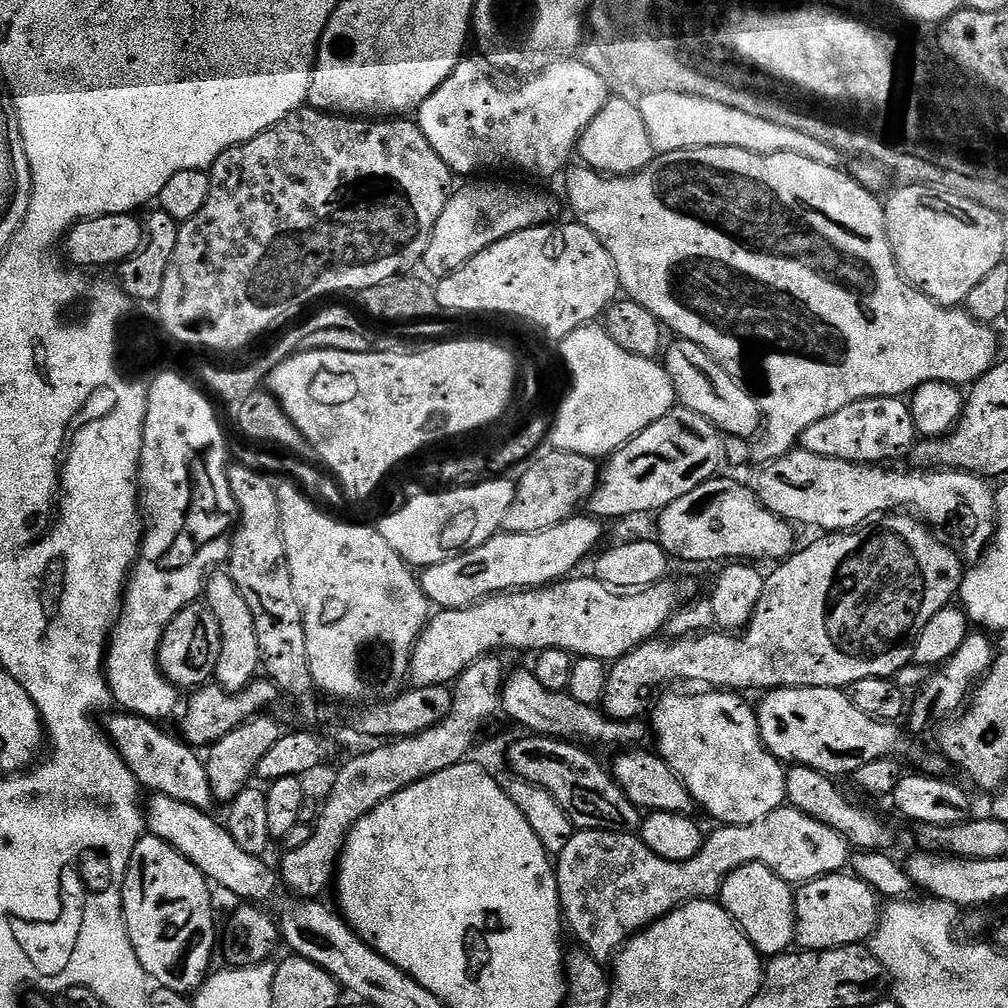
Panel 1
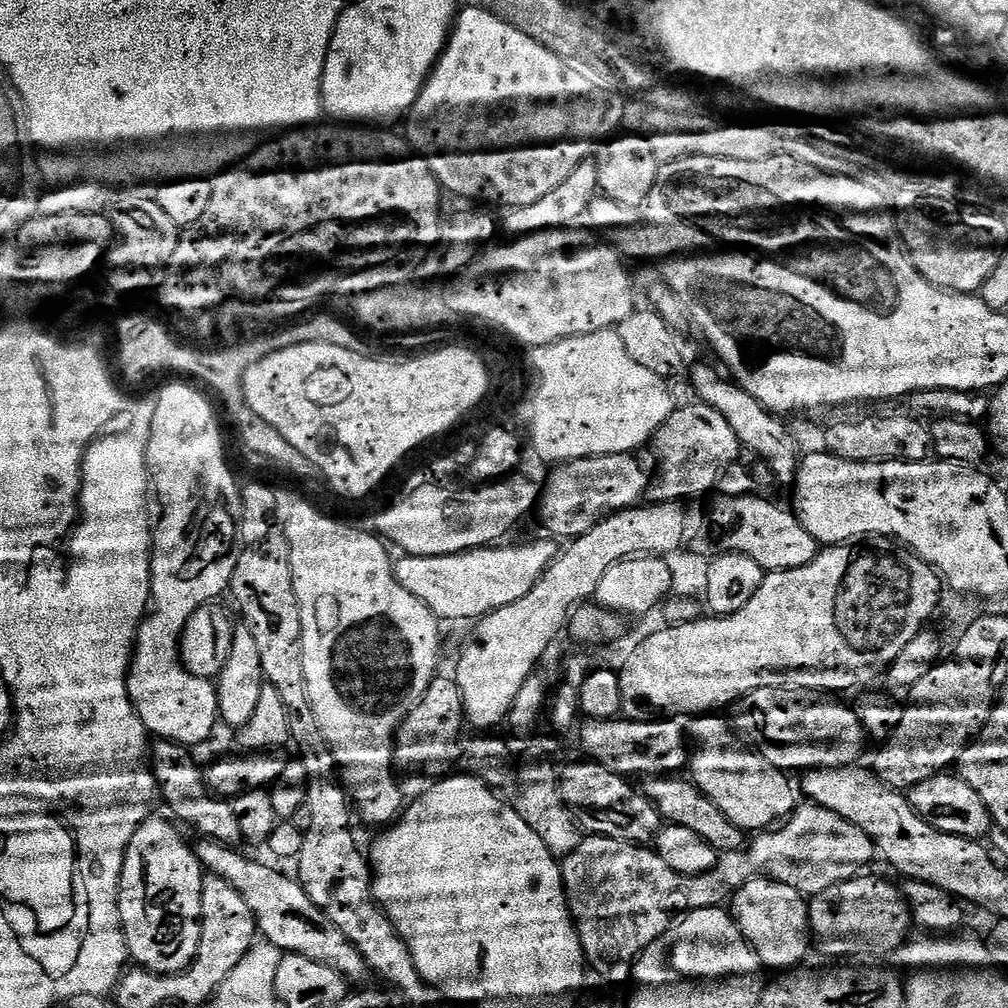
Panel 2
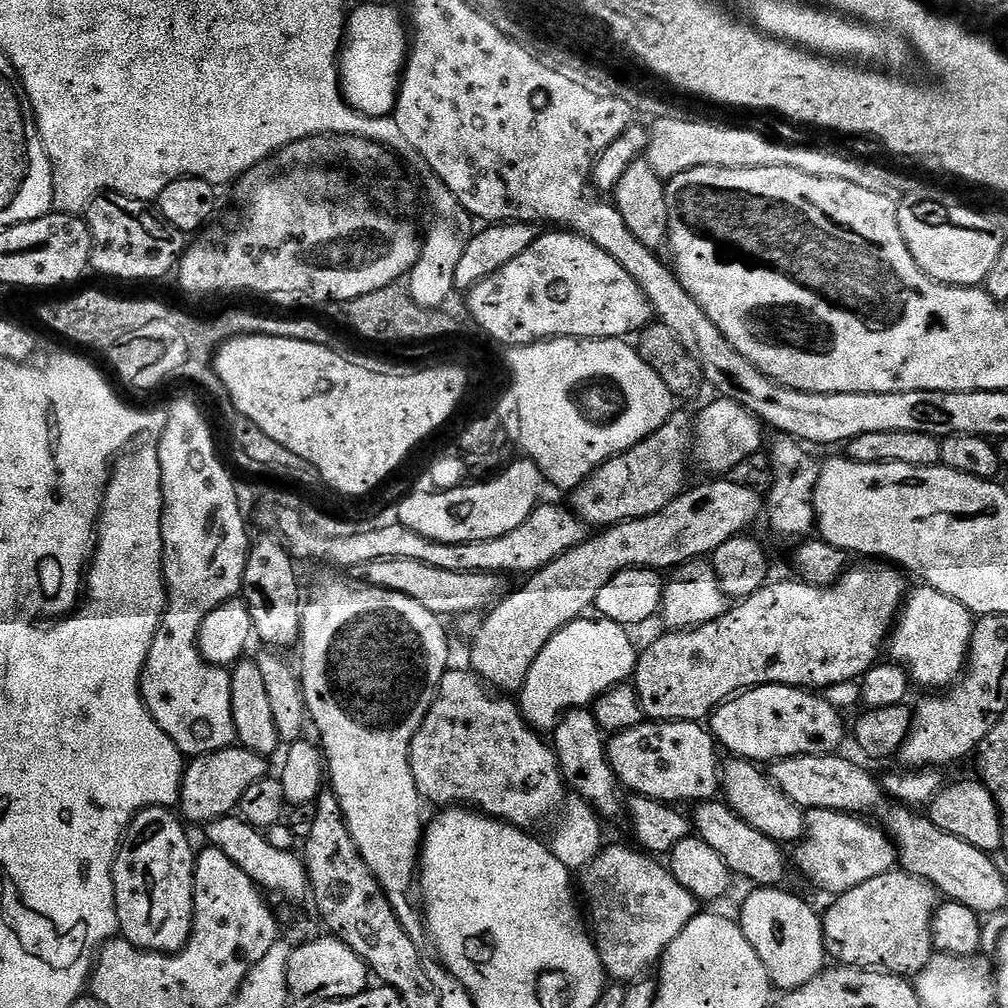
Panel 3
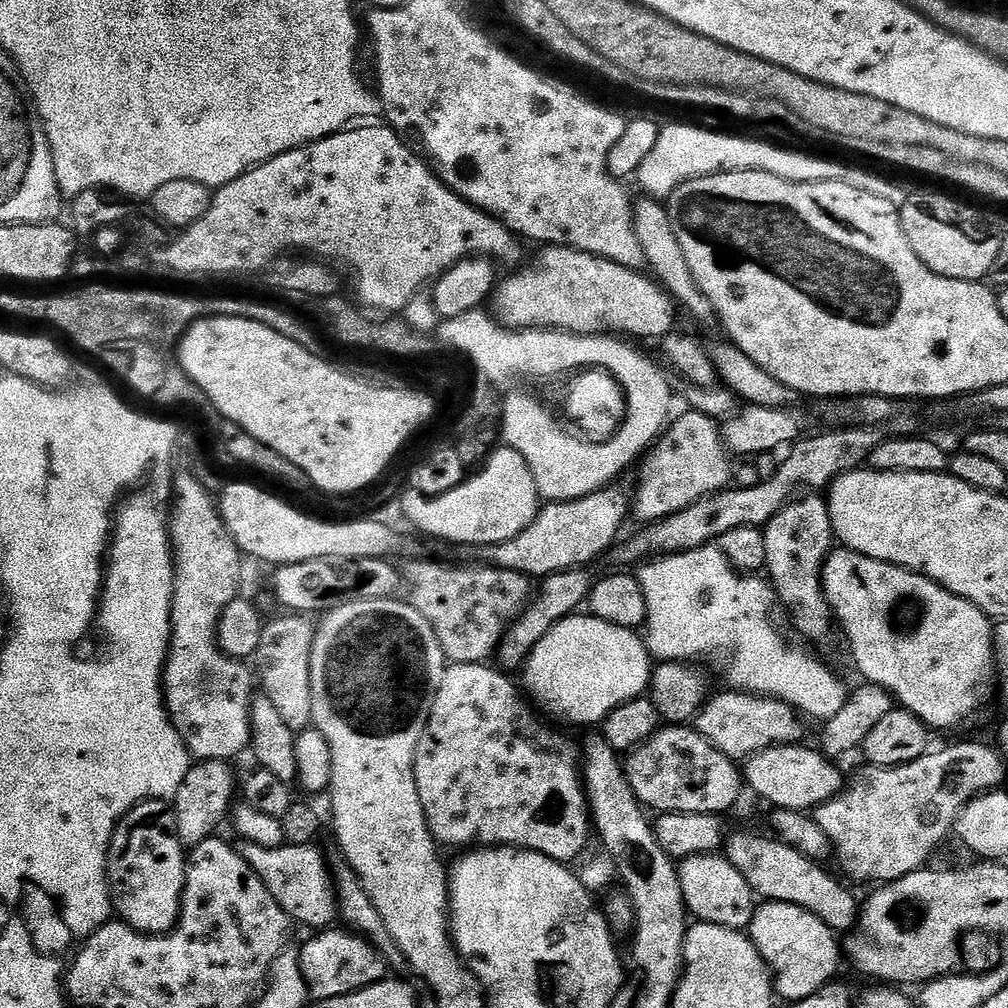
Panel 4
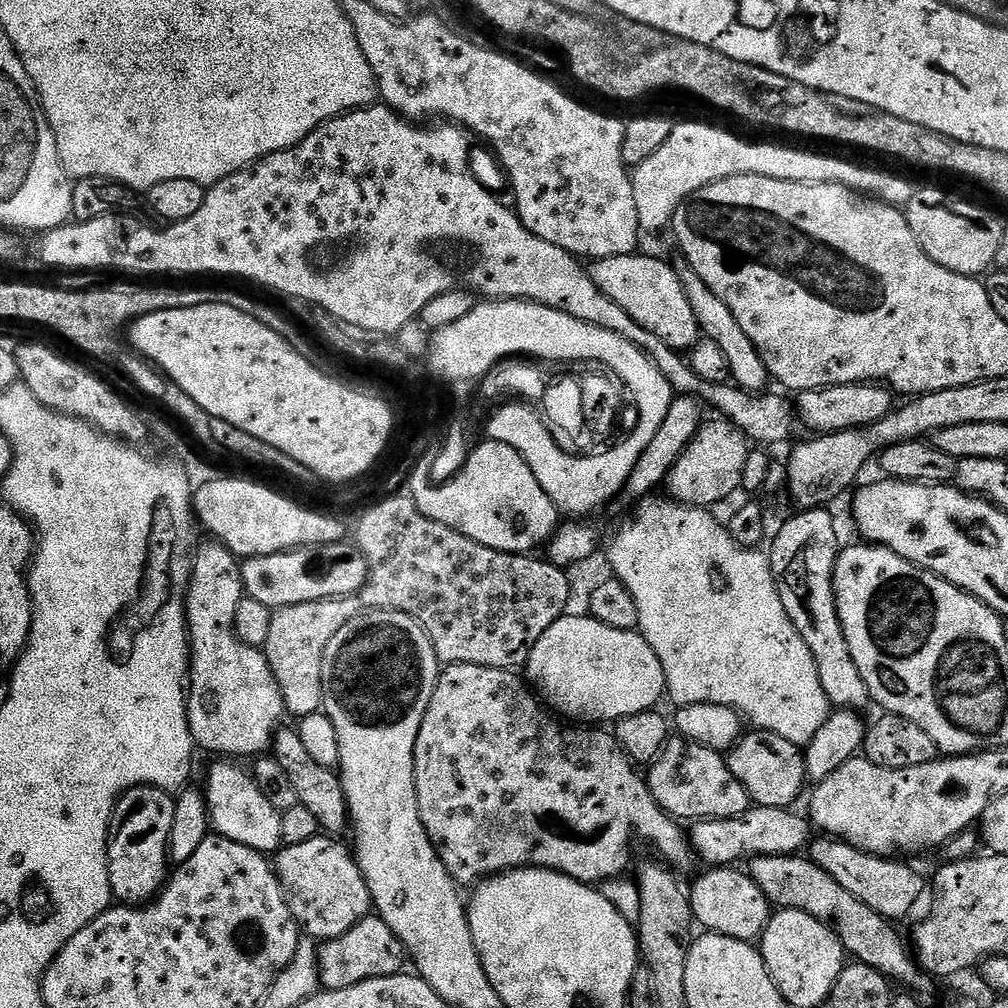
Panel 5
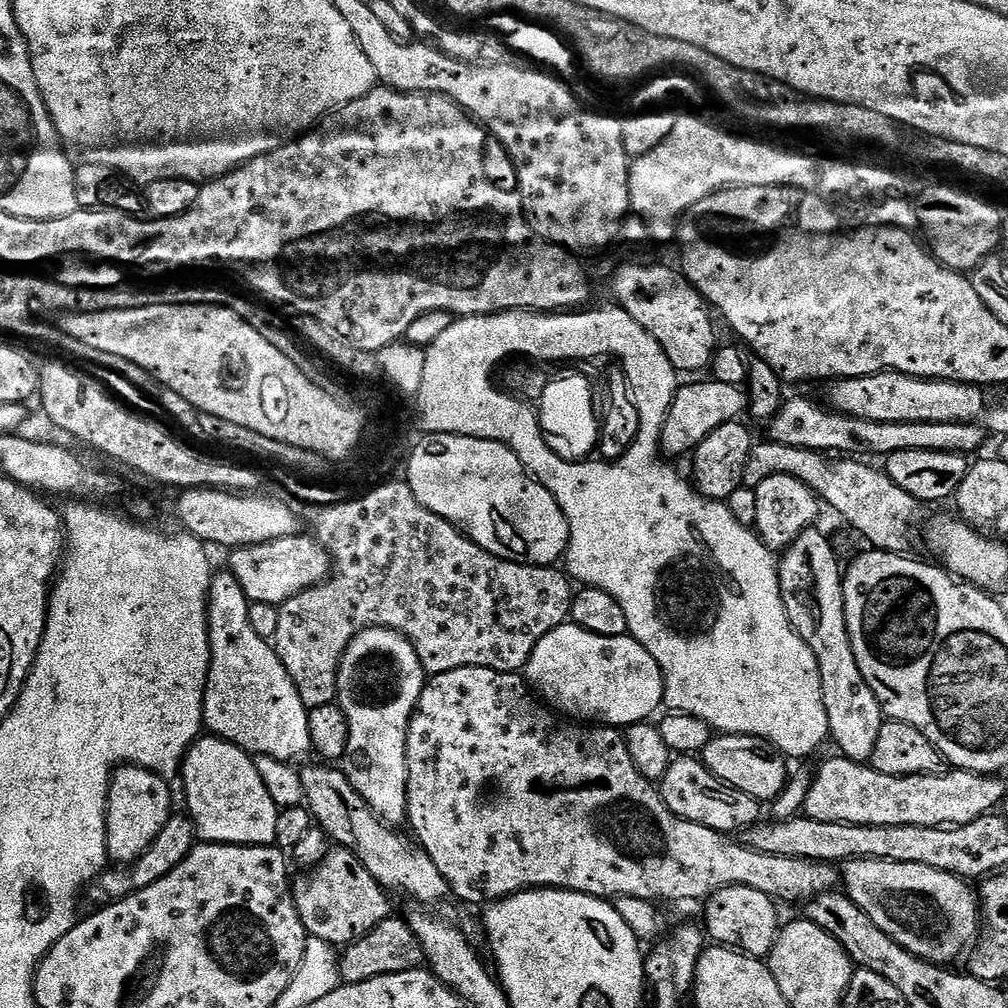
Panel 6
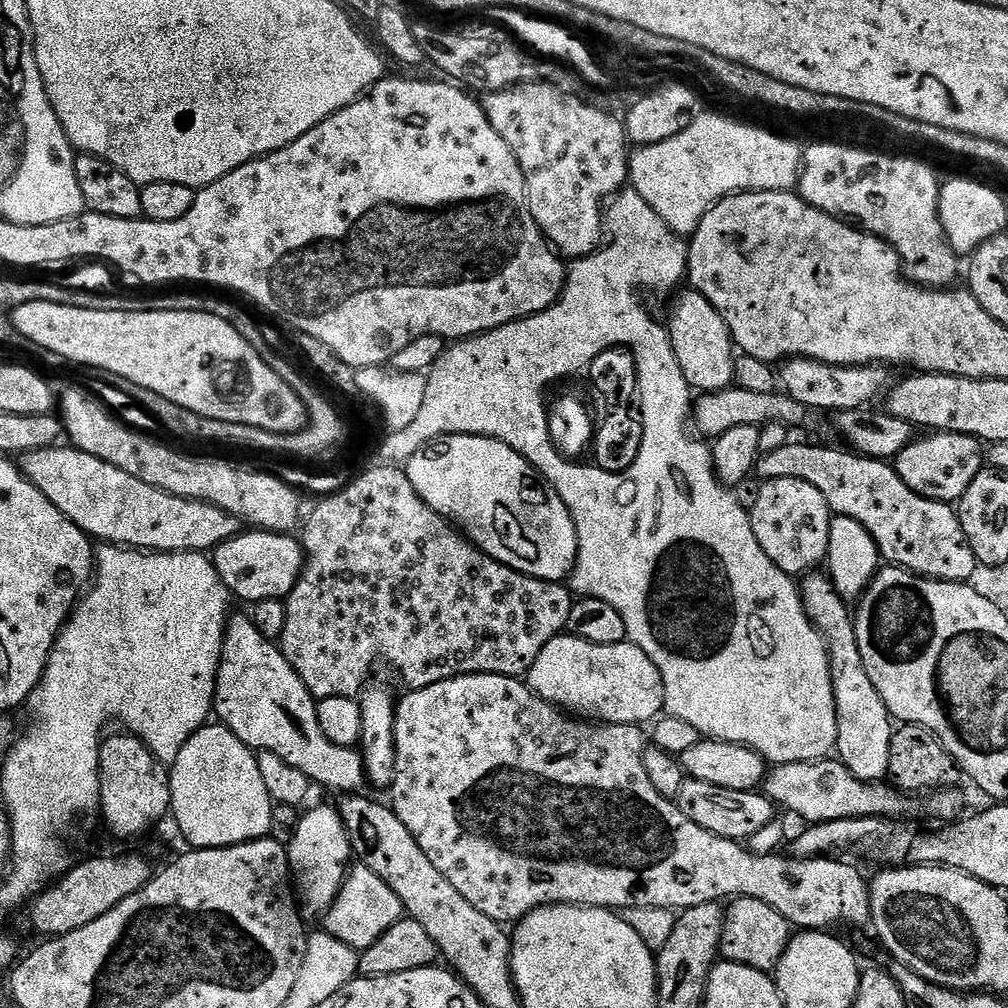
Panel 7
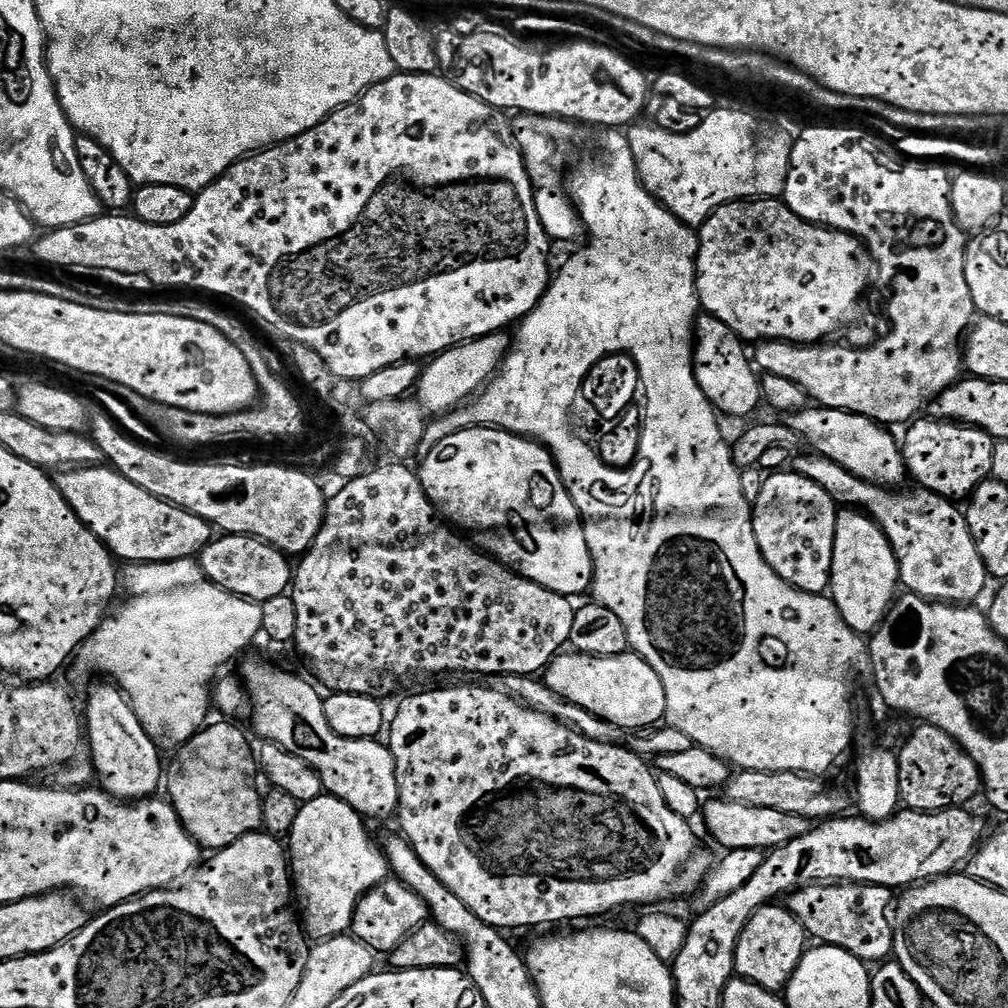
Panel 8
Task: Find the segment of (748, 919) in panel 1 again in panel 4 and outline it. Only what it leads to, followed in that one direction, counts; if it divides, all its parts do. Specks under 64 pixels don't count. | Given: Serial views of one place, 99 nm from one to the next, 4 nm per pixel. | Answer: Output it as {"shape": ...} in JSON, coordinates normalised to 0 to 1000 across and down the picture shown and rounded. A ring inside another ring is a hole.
{"shape":[[[767,893],[755,896],[746,912],[744,932],[766,965],[769,987],[778,994],[804,990],[804,986],[826,975],[825,967],[833,960],[835,937],[830,926],[796,899]]]}

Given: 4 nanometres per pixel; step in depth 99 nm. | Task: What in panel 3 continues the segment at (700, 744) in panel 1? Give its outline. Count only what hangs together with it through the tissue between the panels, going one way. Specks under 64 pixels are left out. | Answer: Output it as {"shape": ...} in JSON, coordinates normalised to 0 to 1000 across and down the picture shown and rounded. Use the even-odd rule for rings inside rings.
{"shape":[[[726,752],[716,762],[716,790],[720,797],[748,823],[760,827],[760,831],[775,839],[786,839],[798,832],[799,803],[794,802],[766,775],[765,769],[758,766],[753,757],[745,754]]]}

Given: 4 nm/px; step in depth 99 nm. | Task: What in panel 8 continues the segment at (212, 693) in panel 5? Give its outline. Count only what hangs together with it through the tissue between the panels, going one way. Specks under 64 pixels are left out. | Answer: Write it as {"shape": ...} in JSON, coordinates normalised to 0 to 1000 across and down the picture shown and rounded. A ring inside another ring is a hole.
{"shape":[[[249,651],[241,656],[243,659],[239,661],[238,667],[236,666],[236,671],[243,685],[246,686],[248,711],[250,710],[250,718],[254,721],[255,728],[259,730],[257,733],[280,740],[280,744],[288,744],[292,752],[300,752],[300,756],[304,756],[304,760],[311,762],[315,772],[319,772],[322,787],[343,796],[343,800],[350,802],[356,810],[366,814],[381,813],[384,810],[392,811],[397,800],[395,768],[391,748],[385,743],[384,737],[376,733],[339,732],[339,728],[335,728],[331,720],[323,716],[321,690],[313,678],[305,679],[300,672],[293,671],[290,667],[281,667],[258,651]]]}

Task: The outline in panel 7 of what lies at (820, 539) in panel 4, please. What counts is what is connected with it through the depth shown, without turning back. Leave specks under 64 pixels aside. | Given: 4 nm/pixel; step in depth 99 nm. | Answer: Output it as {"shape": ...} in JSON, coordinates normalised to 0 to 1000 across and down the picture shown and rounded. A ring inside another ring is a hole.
{"shape":[[[810,569],[797,572],[793,585],[804,617],[817,630],[821,642],[831,712],[831,732],[827,746],[839,764],[847,768],[847,772],[867,778],[876,775],[883,764],[883,736],[887,715],[879,704],[879,696],[875,696],[875,688],[867,685],[867,677],[863,677],[863,669],[859,669],[859,657],[855,657],[855,645],[851,645],[849,621],[842,600],[831,590],[820,570],[806,570]]]}

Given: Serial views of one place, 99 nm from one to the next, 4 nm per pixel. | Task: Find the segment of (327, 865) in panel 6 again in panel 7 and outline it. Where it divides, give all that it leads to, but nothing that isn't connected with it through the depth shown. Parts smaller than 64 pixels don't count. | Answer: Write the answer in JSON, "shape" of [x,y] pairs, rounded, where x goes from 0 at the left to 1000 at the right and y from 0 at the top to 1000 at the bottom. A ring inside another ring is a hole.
{"shape":[[[354,856],[337,881],[329,902],[320,906],[319,921],[331,931],[335,931],[335,935],[343,935],[343,938],[360,942],[371,938],[389,919],[402,912],[402,909],[395,887],[391,887],[391,883],[387,883],[387,879],[383,879],[383,875],[379,875],[379,871],[371,867],[371,863],[367,863],[362,857]]]}

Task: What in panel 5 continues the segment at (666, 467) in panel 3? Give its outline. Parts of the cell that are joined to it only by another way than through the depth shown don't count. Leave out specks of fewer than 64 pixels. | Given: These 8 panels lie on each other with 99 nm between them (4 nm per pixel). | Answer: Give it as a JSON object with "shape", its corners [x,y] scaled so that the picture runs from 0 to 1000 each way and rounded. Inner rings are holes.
{"shape":[[[706,416],[710,417],[695,422],[677,454],[673,454],[673,458],[669,458],[665,466],[661,477],[662,491],[672,500],[685,504],[705,505],[706,500],[714,500],[721,492],[735,487],[736,466],[740,466],[744,438],[721,417]]]}

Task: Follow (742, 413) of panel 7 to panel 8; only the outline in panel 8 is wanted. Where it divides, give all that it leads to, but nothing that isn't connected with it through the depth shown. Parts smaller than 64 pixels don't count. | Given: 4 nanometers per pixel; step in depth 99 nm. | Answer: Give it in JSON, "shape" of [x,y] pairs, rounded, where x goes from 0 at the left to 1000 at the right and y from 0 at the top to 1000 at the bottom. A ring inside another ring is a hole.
{"shape":[[[803,403],[791,409],[781,410],[776,420],[788,427],[791,438],[803,440],[812,452],[831,458],[835,466],[843,466],[849,474],[867,478],[876,484],[892,485],[896,476],[902,475],[901,463],[897,457],[897,446],[892,436],[884,433],[882,426],[855,411],[840,409],[834,405]]]}

